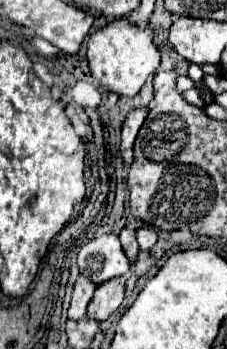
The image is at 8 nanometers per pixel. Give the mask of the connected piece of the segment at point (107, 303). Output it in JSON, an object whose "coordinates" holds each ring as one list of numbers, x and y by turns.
{"coordinates":[[113,278,109,282,103,282,101,286,97,286,91,302,89,302,89,308,87,308,87,314,97,320,97,322,103,322,107,320,123,302,123,296,125,296,125,278]]}

